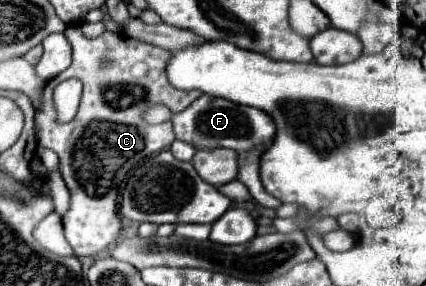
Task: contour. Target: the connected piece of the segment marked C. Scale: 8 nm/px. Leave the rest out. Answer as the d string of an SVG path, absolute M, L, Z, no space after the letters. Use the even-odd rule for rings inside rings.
M68 26L64 30L68 42L72 44L72 64L68 70L52 78L44 90L44 106L36 112L36 138L44 148L54 150L60 156L60 174L70 190L70 210L64 214L64 236L68 244L74 250L74 256L96 256L98 252L106 250L110 244L114 244L122 230L122 220L116 214L118 212L118 192L120 184L124 182L126 174L132 166L138 164L138 160L158 154L160 150L168 148L174 142L172 122L162 124L148 124L144 120L144 112L150 106L162 104L172 114L186 110L196 98L202 96L198 90L178 90L170 86L166 78L166 64L170 60L170 52L162 50L158 46L150 46L140 40L130 40L128 36L122 36L118 32L104 32L98 38L86 38L80 30L80 26ZM66 78L78 78L84 84L82 100L78 114L72 122L56 122L56 108L54 108L54 88L66 80Z

